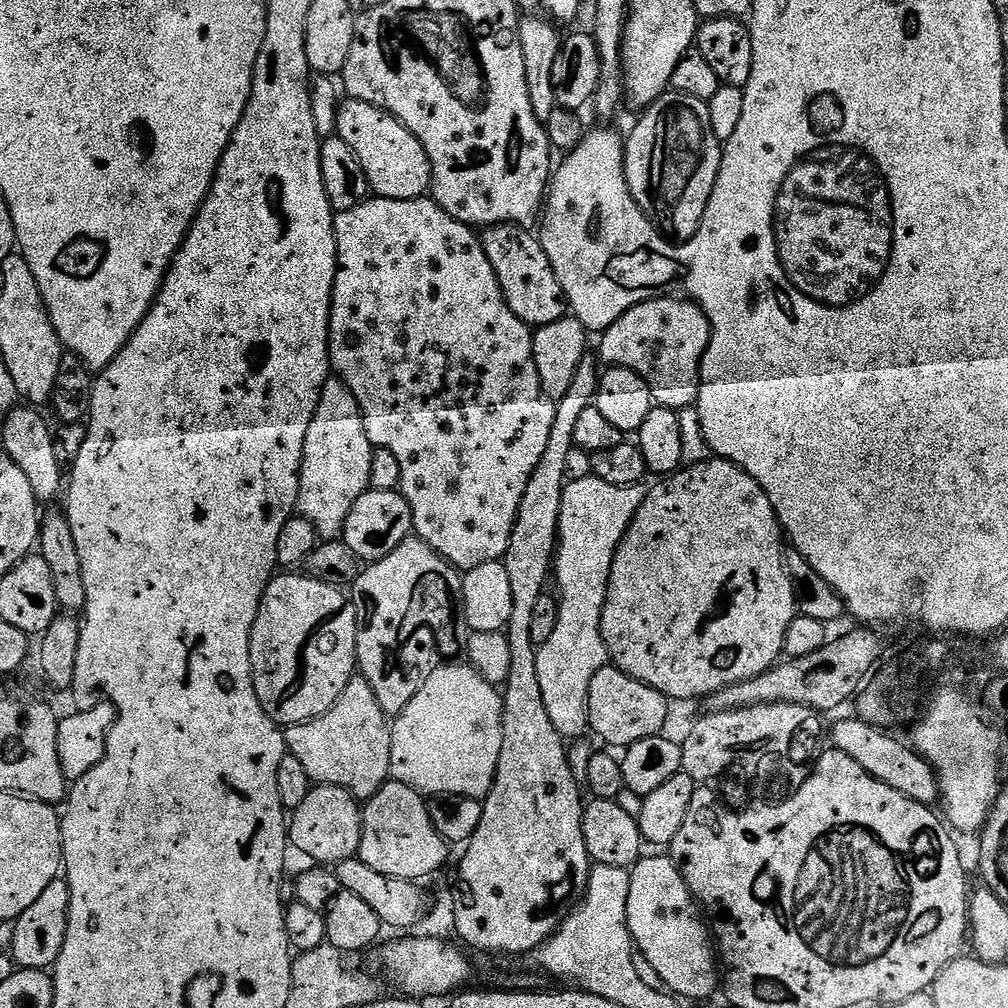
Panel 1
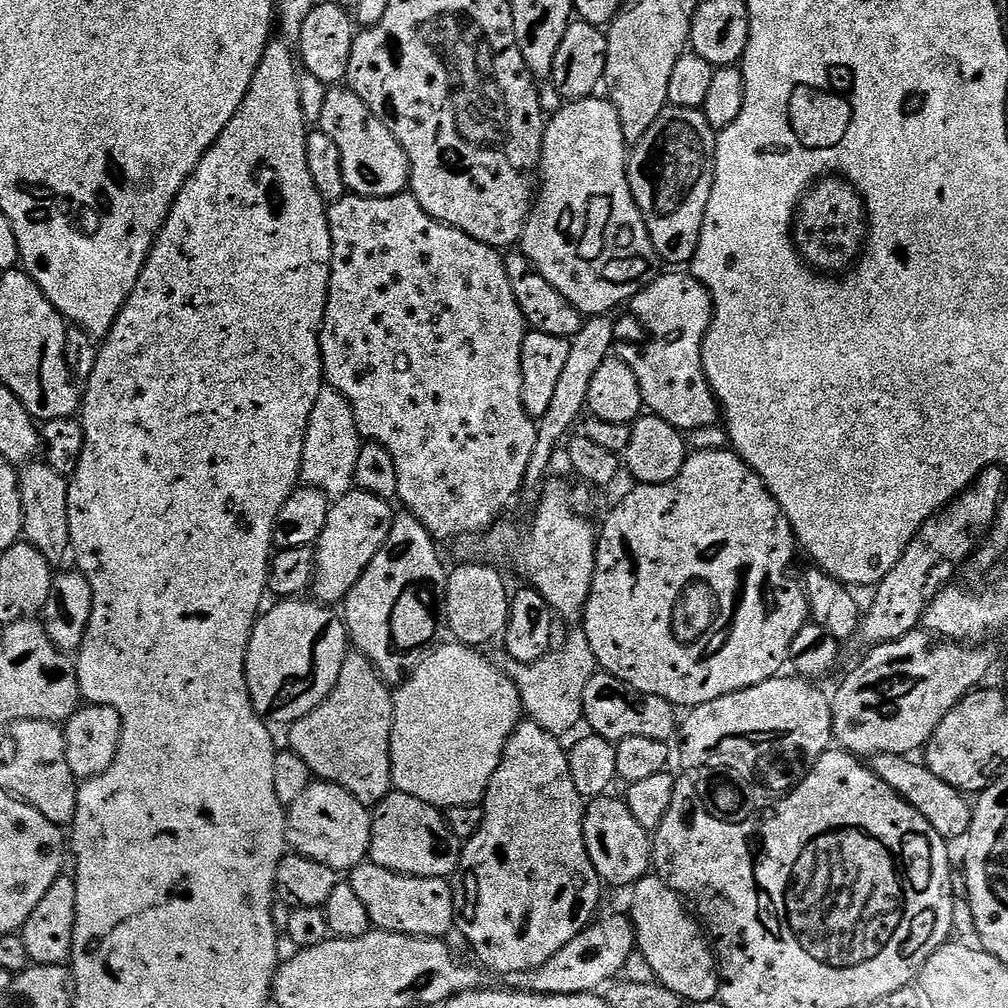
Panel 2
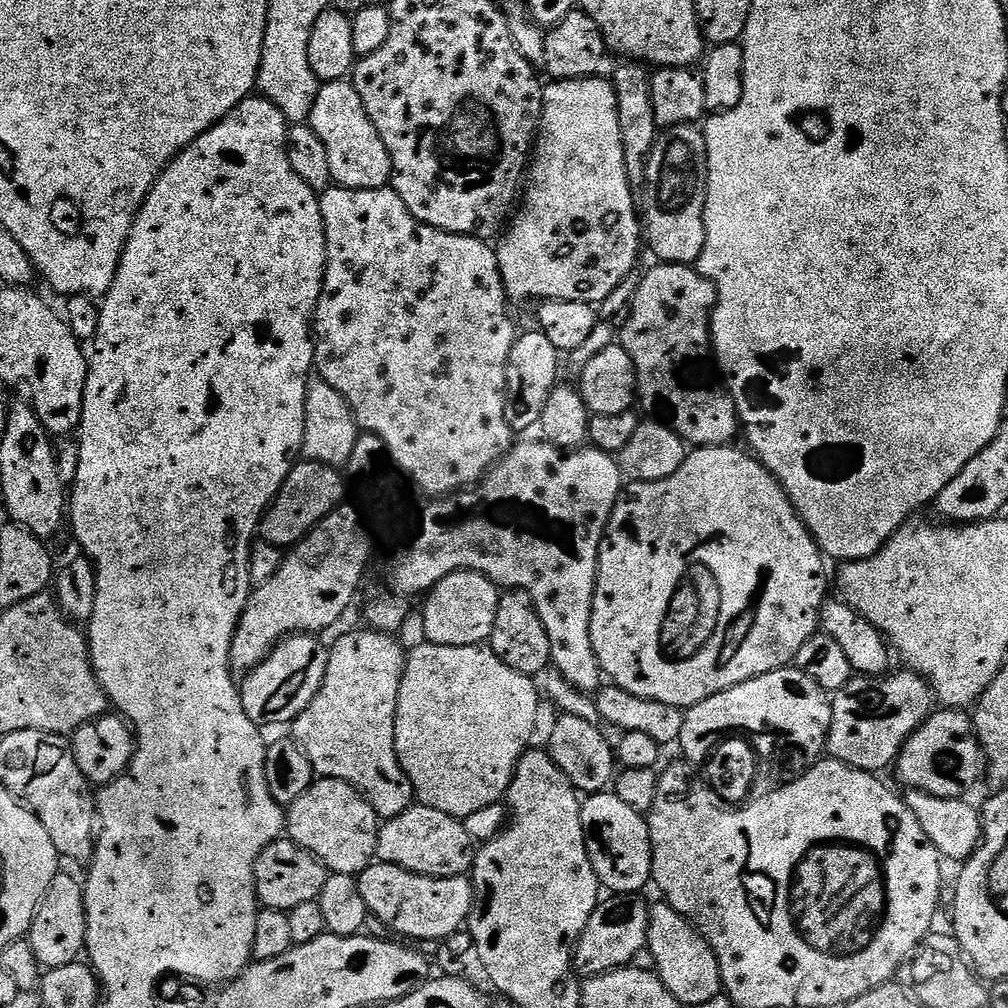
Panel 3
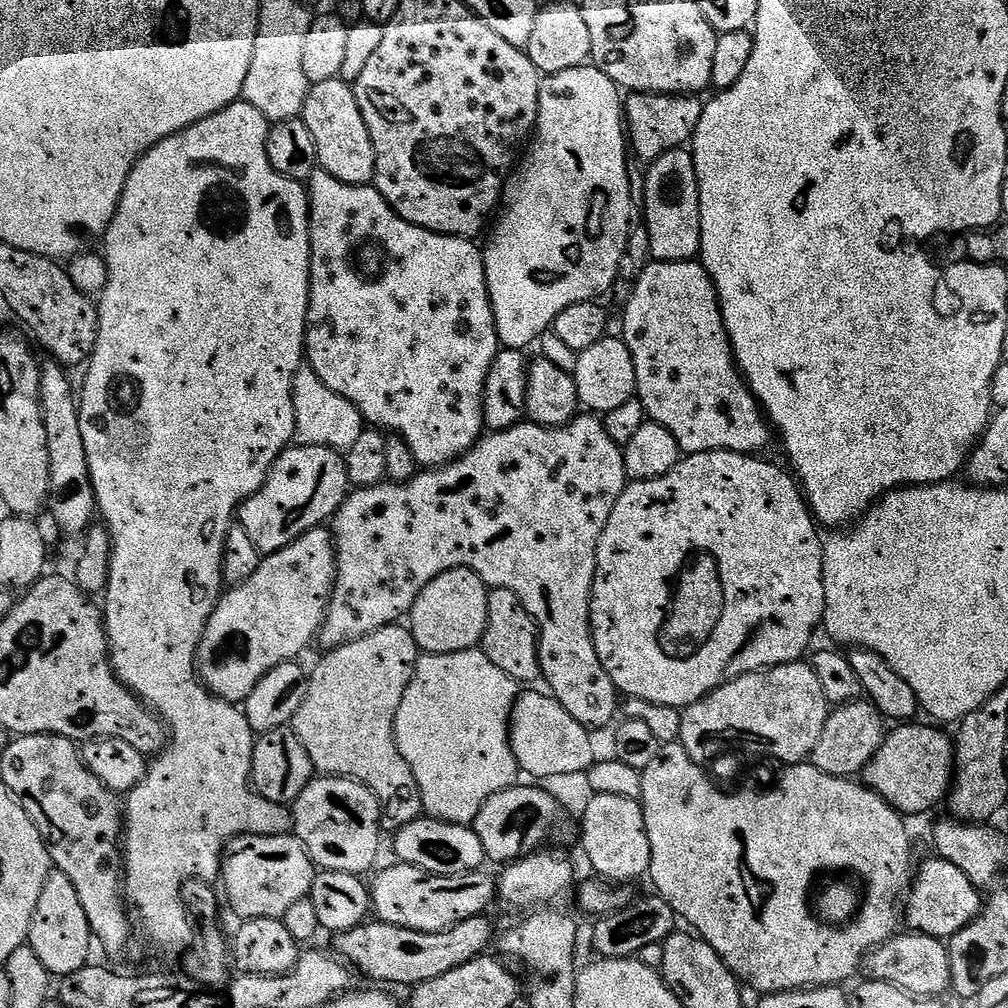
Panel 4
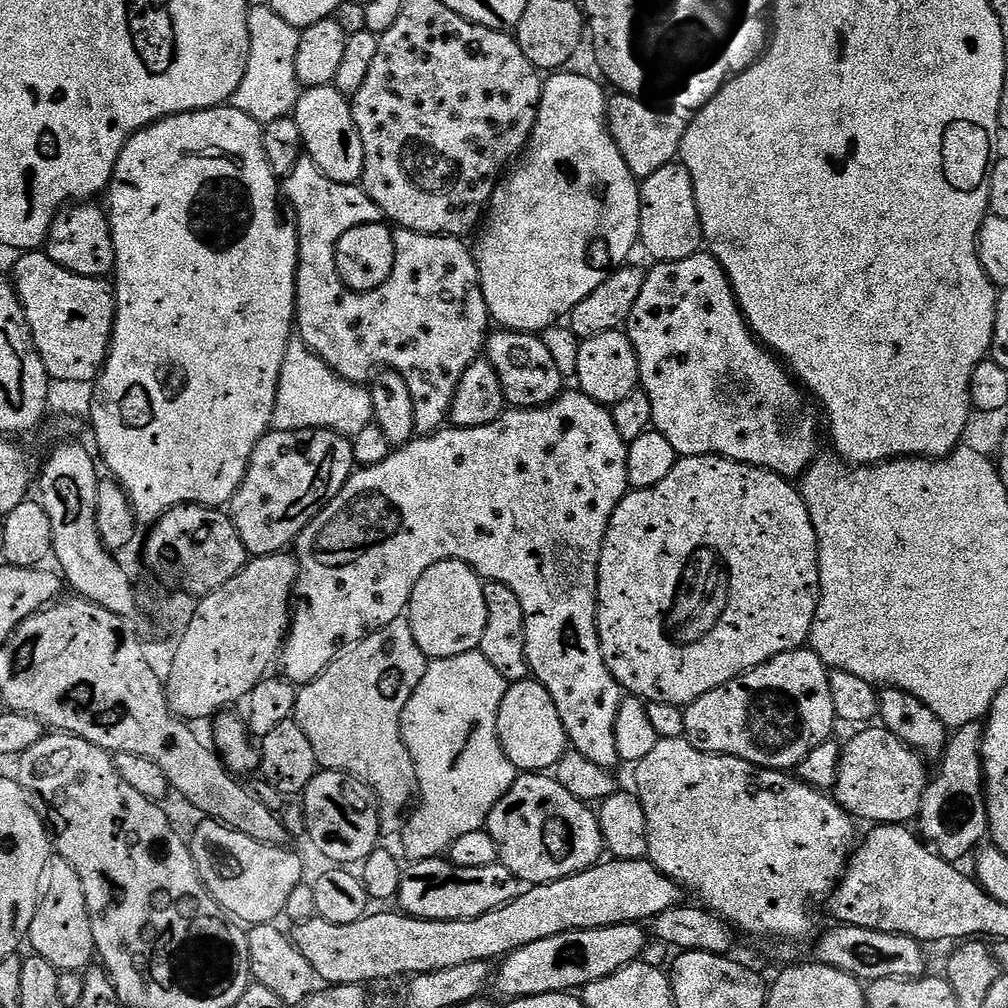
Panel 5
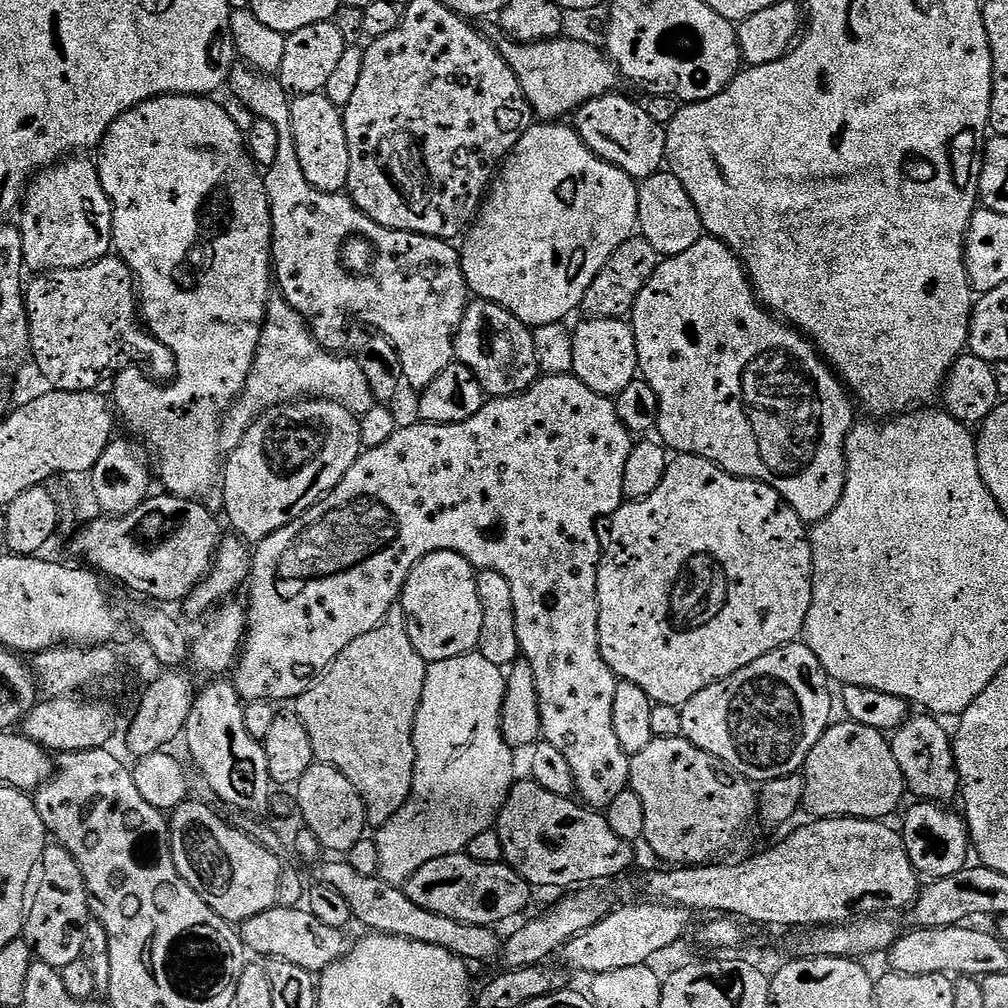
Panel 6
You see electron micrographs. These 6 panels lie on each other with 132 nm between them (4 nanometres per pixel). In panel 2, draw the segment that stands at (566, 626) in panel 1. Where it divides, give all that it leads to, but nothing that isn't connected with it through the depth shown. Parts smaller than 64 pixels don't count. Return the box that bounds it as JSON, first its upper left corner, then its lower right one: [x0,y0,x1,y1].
[502,630,598,738]

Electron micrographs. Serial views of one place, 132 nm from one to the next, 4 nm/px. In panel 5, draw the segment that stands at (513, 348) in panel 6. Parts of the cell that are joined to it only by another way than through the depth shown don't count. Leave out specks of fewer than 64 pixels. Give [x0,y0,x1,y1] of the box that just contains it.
[486,330,566,408]

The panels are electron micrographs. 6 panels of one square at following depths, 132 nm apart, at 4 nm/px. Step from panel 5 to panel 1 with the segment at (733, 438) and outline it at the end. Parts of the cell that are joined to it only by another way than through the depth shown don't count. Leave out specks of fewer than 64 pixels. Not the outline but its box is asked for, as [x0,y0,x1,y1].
[599,298,712,409]

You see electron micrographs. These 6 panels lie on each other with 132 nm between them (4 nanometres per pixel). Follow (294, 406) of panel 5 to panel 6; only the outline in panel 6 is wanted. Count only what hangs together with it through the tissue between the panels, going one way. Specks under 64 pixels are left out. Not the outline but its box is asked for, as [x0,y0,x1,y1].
[220,298,374,453]

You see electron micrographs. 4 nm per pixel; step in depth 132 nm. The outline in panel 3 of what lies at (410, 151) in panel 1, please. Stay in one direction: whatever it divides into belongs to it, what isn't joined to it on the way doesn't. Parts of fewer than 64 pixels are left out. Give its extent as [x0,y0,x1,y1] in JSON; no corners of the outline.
[308,79,393,190]

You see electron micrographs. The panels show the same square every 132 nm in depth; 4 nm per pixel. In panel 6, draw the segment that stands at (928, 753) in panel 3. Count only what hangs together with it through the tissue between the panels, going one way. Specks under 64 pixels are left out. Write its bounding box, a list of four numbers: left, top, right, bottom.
[802,718,906,821]

